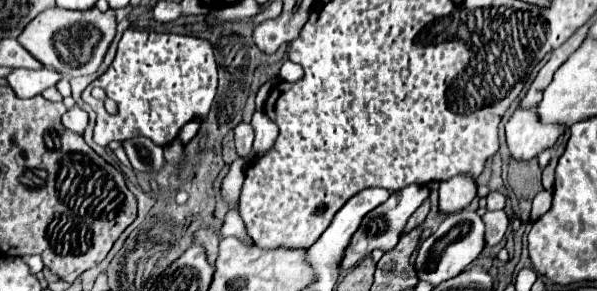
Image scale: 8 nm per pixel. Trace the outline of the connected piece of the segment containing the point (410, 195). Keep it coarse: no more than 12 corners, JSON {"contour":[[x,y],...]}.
{"contour":[[407,185],[369,211],[353,233],[341,271],[391,251],[413,211],[429,197]]}

